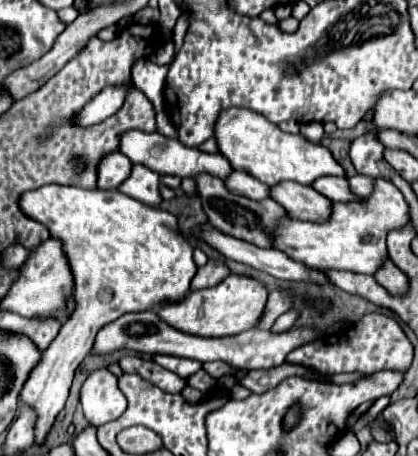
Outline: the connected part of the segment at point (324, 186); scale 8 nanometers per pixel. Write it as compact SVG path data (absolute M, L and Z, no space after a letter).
M322 176L322 178L316 178L316 182L312 182L312 188L318 190L320 194L324 194L332 202L358 200L358 196L350 194L348 180L340 178L340 176Z

